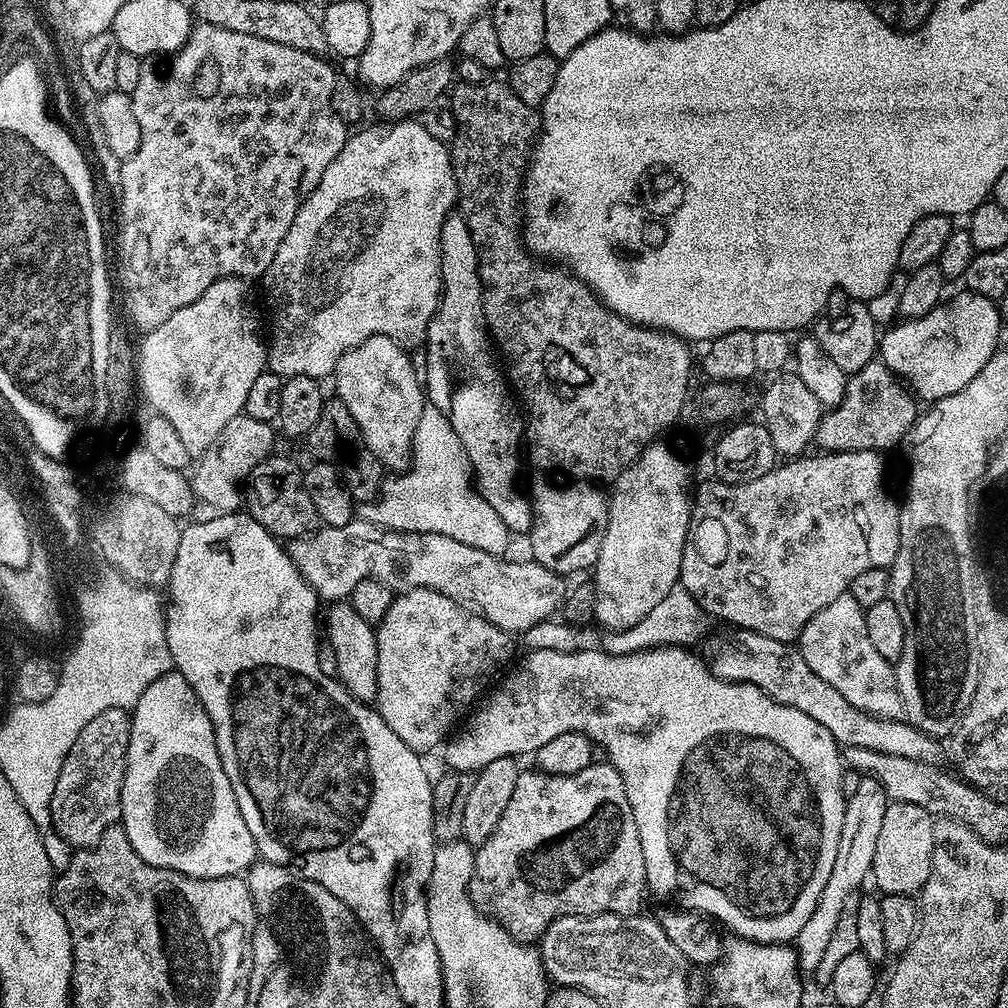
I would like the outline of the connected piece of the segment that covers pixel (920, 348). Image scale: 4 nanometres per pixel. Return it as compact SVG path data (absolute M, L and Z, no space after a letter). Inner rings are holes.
M960 290L957 296L951 296L930 310L930 314L922 314L916 320L901 319L893 323L885 331L889 332L885 336L883 333L878 340L880 363L885 364L921 401L928 400L924 402L935 402L950 394L958 394L958 390L979 374L998 350L999 344L996 343L1000 340L1002 321L997 301L967 290Z

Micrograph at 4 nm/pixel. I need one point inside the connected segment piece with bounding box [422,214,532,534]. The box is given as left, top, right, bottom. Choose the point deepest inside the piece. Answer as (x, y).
(460, 378)

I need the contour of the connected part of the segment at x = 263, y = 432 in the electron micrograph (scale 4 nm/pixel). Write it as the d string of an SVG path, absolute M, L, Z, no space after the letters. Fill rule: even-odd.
M243 414L235 416L230 422L226 422L226 430L222 430L222 434L218 434L218 438L210 446L210 450L203 452L195 461L196 473L191 473L190 476L195 499L201 505L202 503L209 504L212 507L211 511L216 514L241 511L240 487L243 486L244 488L246 481L251 477L256 467L266 457L273 455L274 448L272 448L272 443L275 442L276 436L272 433L272 430L274 430L272 424L258 422L258 418L250 418Z

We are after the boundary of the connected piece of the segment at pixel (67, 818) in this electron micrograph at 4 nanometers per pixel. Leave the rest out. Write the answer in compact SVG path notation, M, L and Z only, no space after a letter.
M124 714L117 716L120 717L116 724L111 724L108 718L93 723L86 738L74 742L68 755L71 762L65 762L58 774L56 797L52 800L52 826L73 850L91 848L102 833L113 827L120 818L120 795L124 764L128 761L130 720Z

